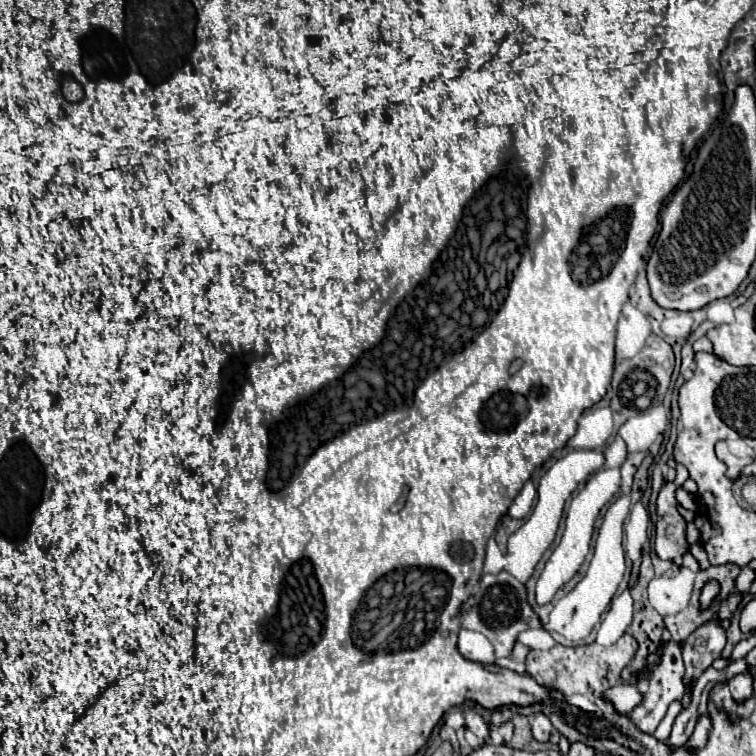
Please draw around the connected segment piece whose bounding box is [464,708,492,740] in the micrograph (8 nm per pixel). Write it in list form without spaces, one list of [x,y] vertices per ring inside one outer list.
[[[466,708],[464,710],[464,716],[466,716],[466,726],[478,736],[478,738],[482,738],[482,740],[488,740],[488,734],[490,734],[490,722],[486,722],[476,710],[472,710],[472,708]]]

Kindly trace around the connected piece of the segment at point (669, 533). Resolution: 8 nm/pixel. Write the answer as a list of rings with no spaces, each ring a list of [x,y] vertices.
[[[676,464],[676,480],[664,484],[658,494],[654,548],[660,560],[680,560],[690,550],[690,544],[686,540],[686,522],[680,516],[678,502],[674,498],[676,488],[682,486],[686,478],[688,478],[688,470],[682,464]]]

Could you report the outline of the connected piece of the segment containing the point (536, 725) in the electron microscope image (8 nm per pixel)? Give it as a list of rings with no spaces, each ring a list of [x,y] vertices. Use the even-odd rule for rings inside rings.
[[[536,714],[532,718],[532,734],[538,742],[548,742],[550,738],[550,732],[552,732],[552,724],[550,720],[544,716],[544,714]]]

